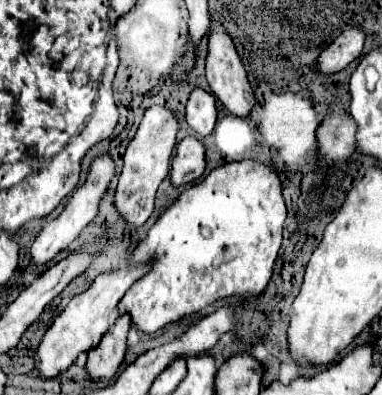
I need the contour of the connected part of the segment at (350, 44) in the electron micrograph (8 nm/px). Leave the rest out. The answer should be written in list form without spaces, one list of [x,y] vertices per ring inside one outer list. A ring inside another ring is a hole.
[[[359,27],[345,29],[335,41],[331,41],[317,57],[315,67],[323,75],[333,75],[345,69],[351,61],[355,61],[363,51],[365,35]]]

